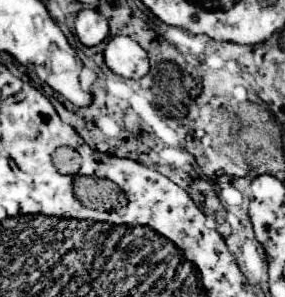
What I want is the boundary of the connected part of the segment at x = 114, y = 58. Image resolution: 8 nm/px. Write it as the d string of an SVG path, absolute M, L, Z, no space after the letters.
M111 37L105 47L107 67L127 79L141 79L149 71L149 57L145 49L131 37Z

